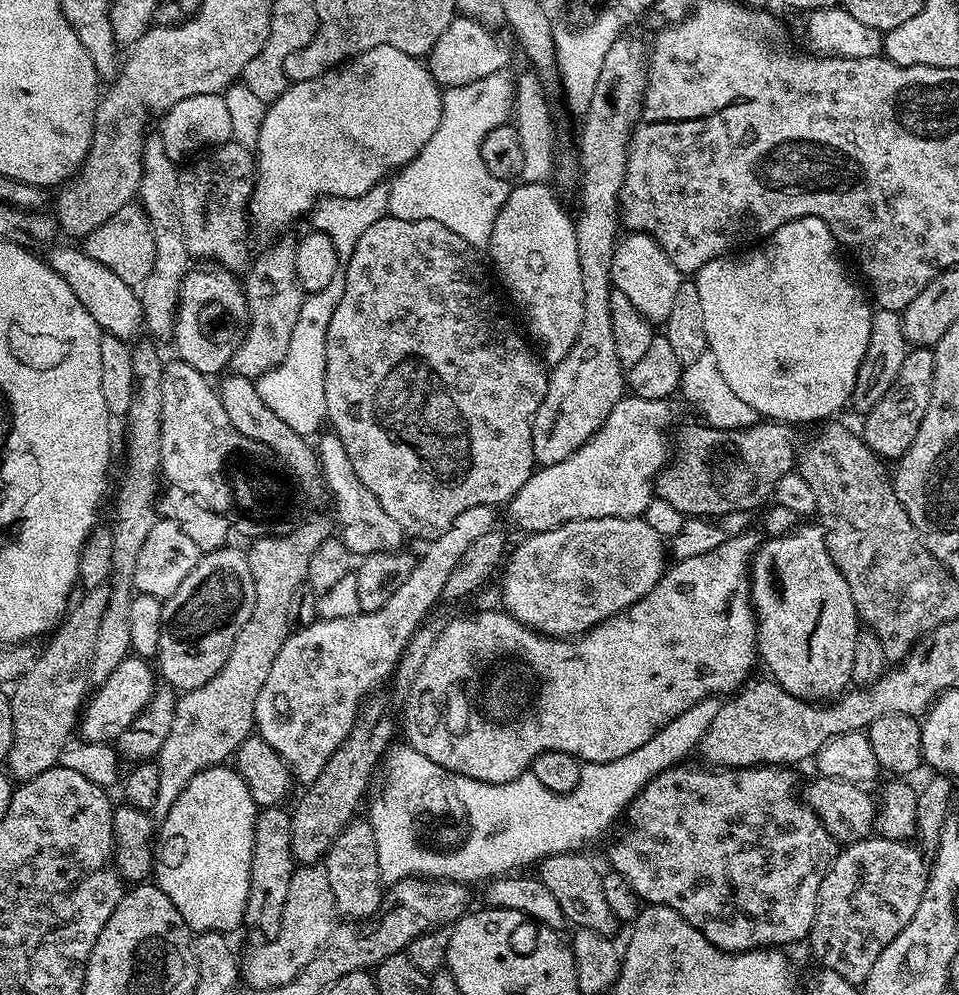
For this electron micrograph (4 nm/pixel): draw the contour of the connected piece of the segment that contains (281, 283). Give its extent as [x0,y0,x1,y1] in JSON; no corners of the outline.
[230,234,306,378]

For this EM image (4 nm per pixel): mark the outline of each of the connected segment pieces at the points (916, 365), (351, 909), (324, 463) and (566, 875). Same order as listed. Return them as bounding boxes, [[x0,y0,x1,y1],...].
[[862,347,933,461],[322,818,382,922],[314,434,406,558],[538,851,618,936]]

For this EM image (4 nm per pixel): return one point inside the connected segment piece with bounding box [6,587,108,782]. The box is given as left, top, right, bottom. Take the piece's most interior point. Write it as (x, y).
(47, 699)

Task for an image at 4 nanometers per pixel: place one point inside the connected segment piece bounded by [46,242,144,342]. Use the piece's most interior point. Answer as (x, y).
(115, 306)

